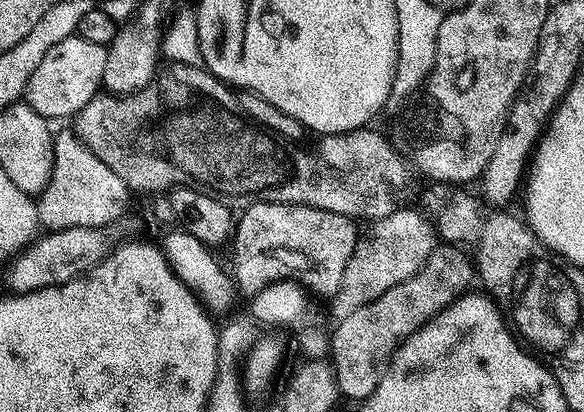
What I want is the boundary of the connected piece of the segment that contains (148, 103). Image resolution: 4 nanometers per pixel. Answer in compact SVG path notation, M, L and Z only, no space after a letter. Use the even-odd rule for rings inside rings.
M150 86L136 92L133 96L118 97L111 94L97 94L74 117L74 131L82 143L94 152L108 166L122 178L129 190L136 192L152 192L156 188L156 178L162 174L162 164L148 156L146 152L134 150L134 132L144 124L148 116L152 116L158 108L158 90Z

